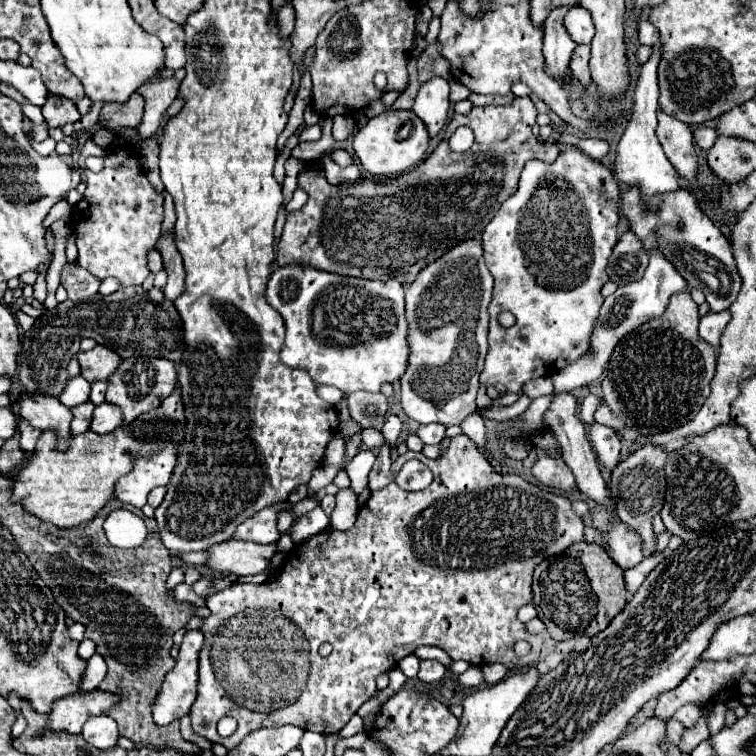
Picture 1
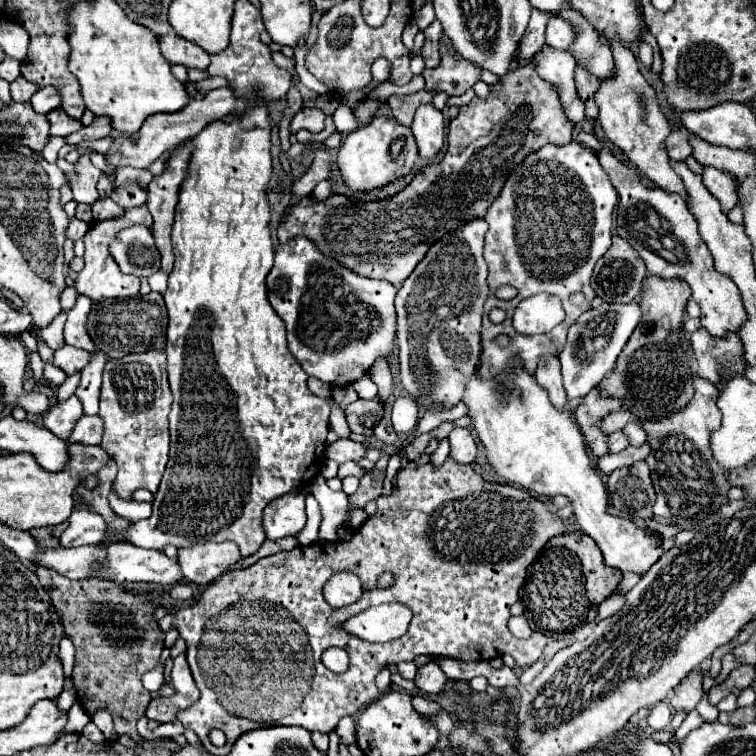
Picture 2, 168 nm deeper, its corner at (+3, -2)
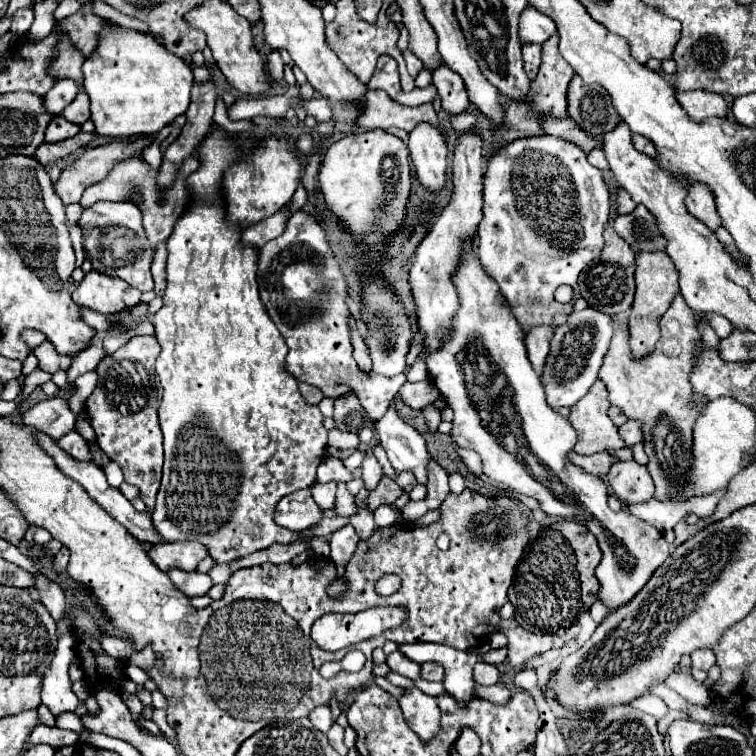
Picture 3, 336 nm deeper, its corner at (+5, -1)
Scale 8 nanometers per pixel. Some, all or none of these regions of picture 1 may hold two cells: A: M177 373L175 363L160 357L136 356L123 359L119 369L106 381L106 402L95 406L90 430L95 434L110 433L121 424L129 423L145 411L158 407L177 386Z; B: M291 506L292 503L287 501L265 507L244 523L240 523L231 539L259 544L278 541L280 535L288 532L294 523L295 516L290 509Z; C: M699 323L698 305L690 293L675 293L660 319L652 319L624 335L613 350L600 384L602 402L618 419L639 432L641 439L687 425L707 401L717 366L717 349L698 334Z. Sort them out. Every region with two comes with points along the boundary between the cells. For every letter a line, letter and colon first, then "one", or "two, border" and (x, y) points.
A: two, border (105, 402), (111, 402), (119, 408), (122, 423)
B: two, border (289, 508), (283, 509), (277, 515), (276, 526), (280, 534)
C: one

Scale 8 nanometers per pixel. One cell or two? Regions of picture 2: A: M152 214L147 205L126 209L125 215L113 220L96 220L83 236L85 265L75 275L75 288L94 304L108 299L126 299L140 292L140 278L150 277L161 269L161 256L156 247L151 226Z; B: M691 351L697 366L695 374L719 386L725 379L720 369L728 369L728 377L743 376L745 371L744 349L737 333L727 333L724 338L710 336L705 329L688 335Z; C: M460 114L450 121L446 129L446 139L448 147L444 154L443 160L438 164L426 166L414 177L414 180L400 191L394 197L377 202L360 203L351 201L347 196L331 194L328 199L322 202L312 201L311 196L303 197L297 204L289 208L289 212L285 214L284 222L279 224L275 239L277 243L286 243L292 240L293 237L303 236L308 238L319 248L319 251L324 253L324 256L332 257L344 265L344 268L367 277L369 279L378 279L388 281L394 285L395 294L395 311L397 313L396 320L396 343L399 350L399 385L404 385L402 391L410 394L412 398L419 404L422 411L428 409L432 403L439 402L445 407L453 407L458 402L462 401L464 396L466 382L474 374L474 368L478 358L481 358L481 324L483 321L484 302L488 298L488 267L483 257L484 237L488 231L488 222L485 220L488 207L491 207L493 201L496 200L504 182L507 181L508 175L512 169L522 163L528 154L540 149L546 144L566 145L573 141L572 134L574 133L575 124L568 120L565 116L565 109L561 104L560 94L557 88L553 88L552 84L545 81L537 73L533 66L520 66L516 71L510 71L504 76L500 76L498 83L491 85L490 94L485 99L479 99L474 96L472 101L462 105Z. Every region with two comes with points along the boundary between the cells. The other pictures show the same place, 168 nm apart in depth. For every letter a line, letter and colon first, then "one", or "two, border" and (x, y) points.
A: two, border (150, 228), (143, 224), (128, 225), (107, 245), (116, 266), (122, 272), (139, 278)
B: one
C: two, border (484, 217), (475, 217), (447, 232), (425, 253), (396, 289)

